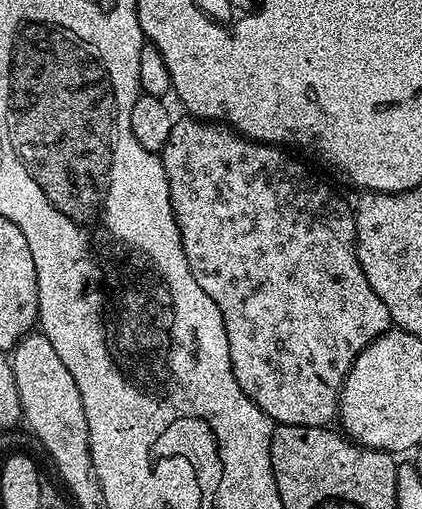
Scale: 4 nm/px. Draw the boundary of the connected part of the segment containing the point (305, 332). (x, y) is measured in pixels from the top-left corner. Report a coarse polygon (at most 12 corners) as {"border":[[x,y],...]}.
{"border":[[287,150],[162,152],[242,393],[328,427],[393,326],[356,216]]}

